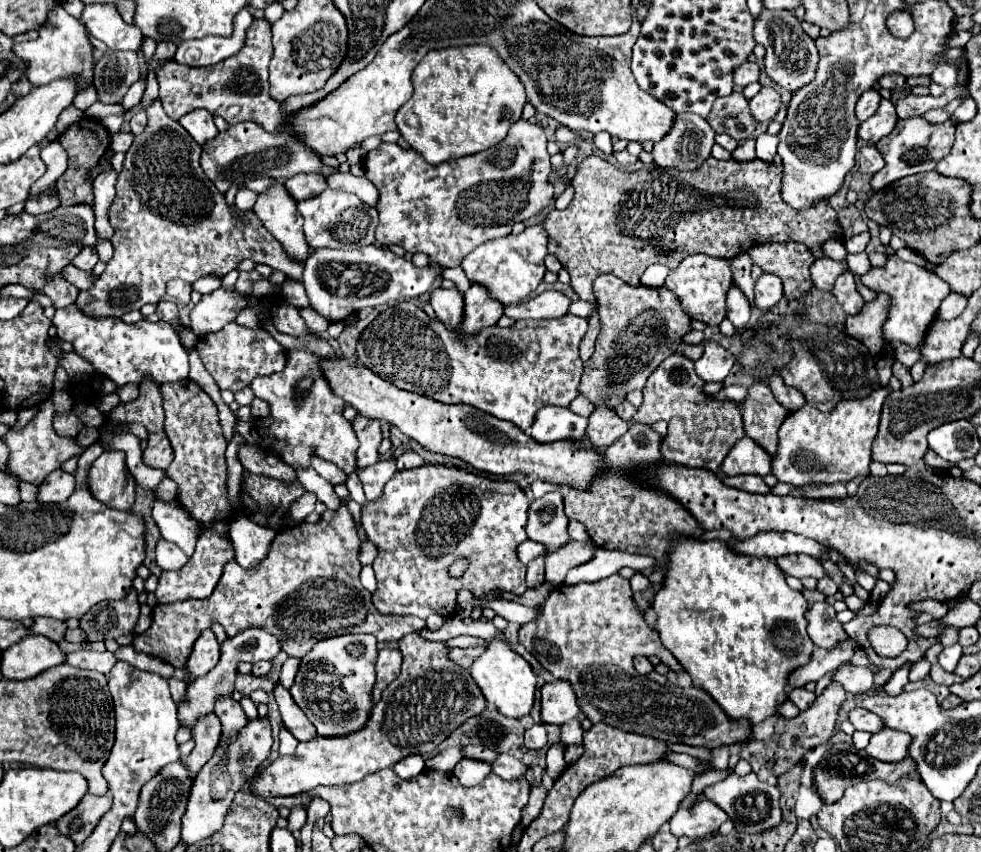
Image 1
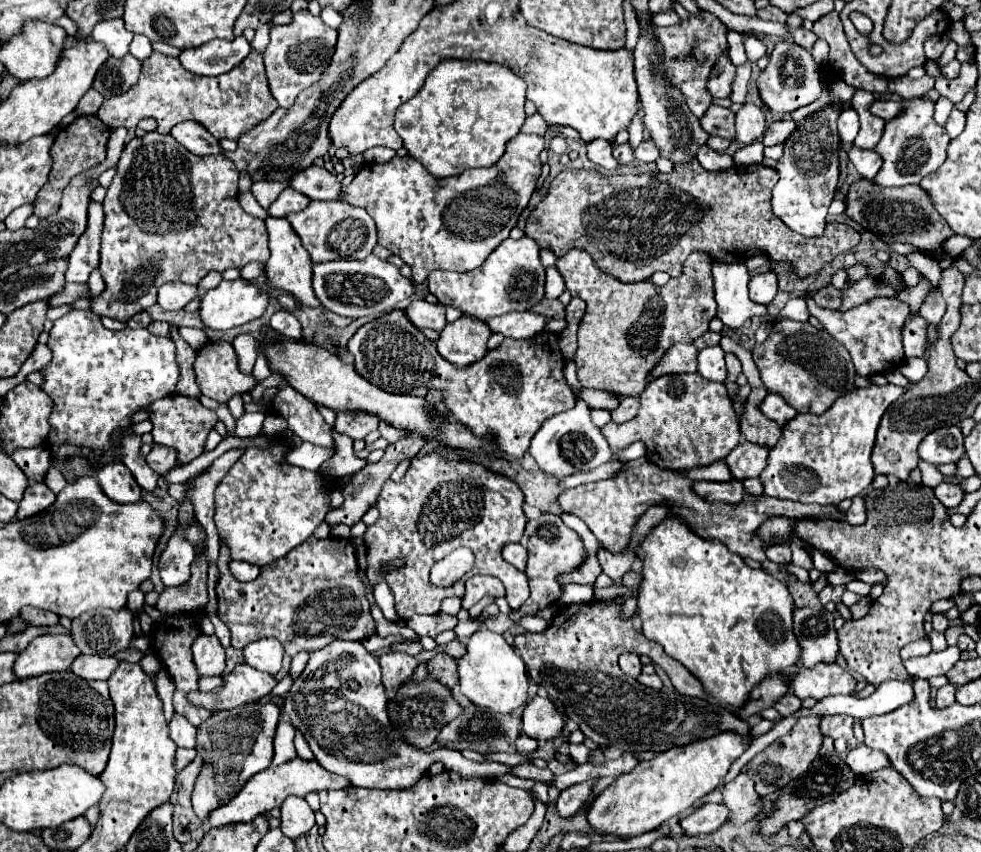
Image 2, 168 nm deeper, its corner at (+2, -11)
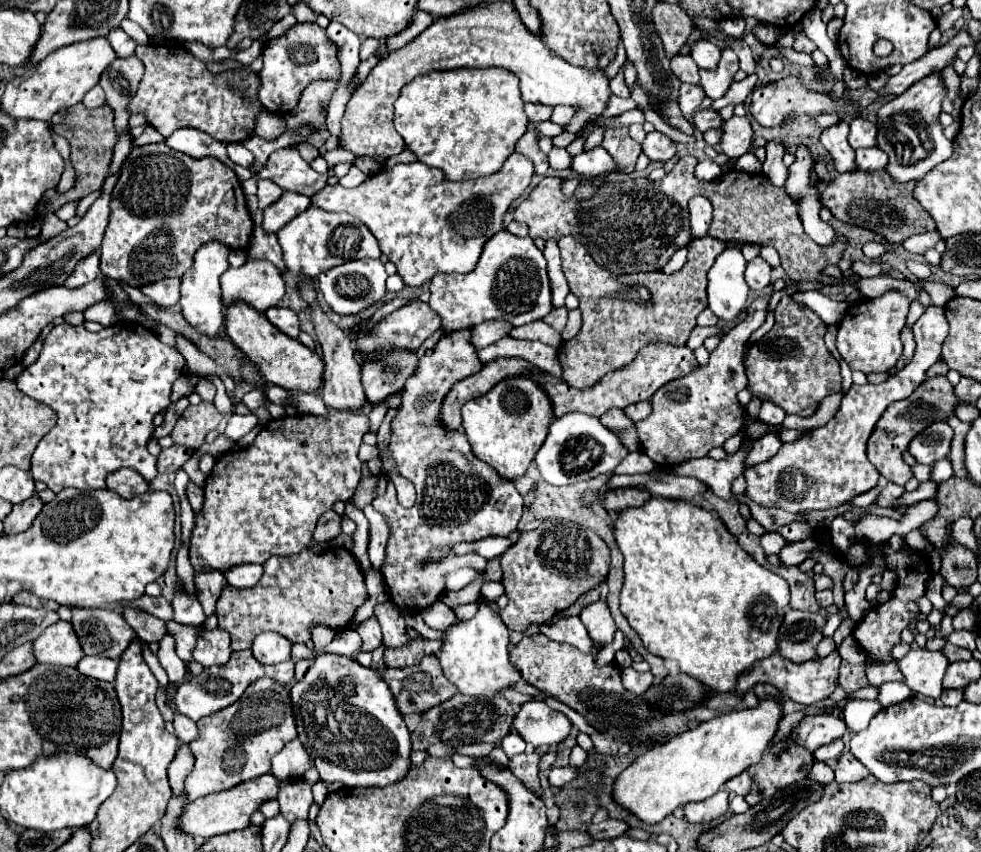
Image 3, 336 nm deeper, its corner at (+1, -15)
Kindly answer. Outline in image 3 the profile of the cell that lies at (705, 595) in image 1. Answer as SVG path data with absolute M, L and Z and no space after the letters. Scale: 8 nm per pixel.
M652 497L642 507L620 511L614 521L614 535L624 555L620 609L652 655L676 661L682 673L692 675L712 691L730 693L746 669L758 659L778 653L778 631L790 603L788 583L740 549L736 537L706 509L688 501Z

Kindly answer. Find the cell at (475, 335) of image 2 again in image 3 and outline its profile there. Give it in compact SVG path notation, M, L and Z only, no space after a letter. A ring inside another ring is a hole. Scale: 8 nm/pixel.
M470 329L452 331L434 345L430 355L424 355L420 359L418 371L414 373L412 379L406 381L406 387L402 393L402 405L398 409L396 419L392 421L390 451L392 451L392 457L398 461L400 475L404 475L408 481L412 481L416 491L418 491L416 505L412 509L404 509L398 503L396 489L392 483L388 483L384 495L380 495L372 501L374 509L384 515L384 519L390 527L390 537L386 543L386 565L382 569L382 575L386 579L388 589L390 589L392 603L402 613L424 613L428 607L432 607L436 601L440 601L440 597L446 593L446 575L448 573L462 569L462 567L470 567L474 571L484 571L488 565L488 559L484 559L480 555L454 555L452 547L456 543L474 543L474 541L486 539L490 535L508 537L512 531L516 531L518 521L520 521L522 511L524 511L522 495L516 491L514 483L500 477L484 461L476 459L466 435L440 431L440 427L436 427L436 411L440 411L440 399L444 399L444 395L450 391L450 387L456 381L466 379L482 369L482 363L478 359L478 351L472 345L470 337L472 337ZM436 547L444 547L444 551L446 551L444 559L434 561L428 557L430 551Z

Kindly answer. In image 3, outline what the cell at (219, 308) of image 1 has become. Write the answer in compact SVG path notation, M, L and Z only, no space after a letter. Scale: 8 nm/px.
M248 259L242 267L238 267L238 269L230 267L220 277L220 289L222 289L224 309L228 309L236 301L244 301L244 303L252 305L258 313L266 313L266 309L276 307L280 303L280 299L284 297L284 279L272 263L260 261L260 259Z

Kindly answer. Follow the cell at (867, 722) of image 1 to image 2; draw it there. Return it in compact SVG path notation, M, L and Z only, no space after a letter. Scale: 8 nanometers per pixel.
M827 715L821 719L821 733L831 739L853 737L853 717L849 715Z

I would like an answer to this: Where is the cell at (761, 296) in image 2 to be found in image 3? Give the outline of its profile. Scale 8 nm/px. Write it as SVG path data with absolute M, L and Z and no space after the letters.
M760 257L752 259L746 267L746 283L752 291L762 291L770 285L770 265Z

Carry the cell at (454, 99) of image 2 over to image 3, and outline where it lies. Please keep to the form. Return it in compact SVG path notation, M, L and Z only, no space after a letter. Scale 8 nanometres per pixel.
M492 67L486 71L460 69L460 71L432 71L420 75L408 83L394 103L394 127L402 135L406 147L418 157L418 161L442 169L446 179L464 181L498 173L514 151L516 141L526 133L528 117L524 113L524 101L520 95L520 79L508 69Z

